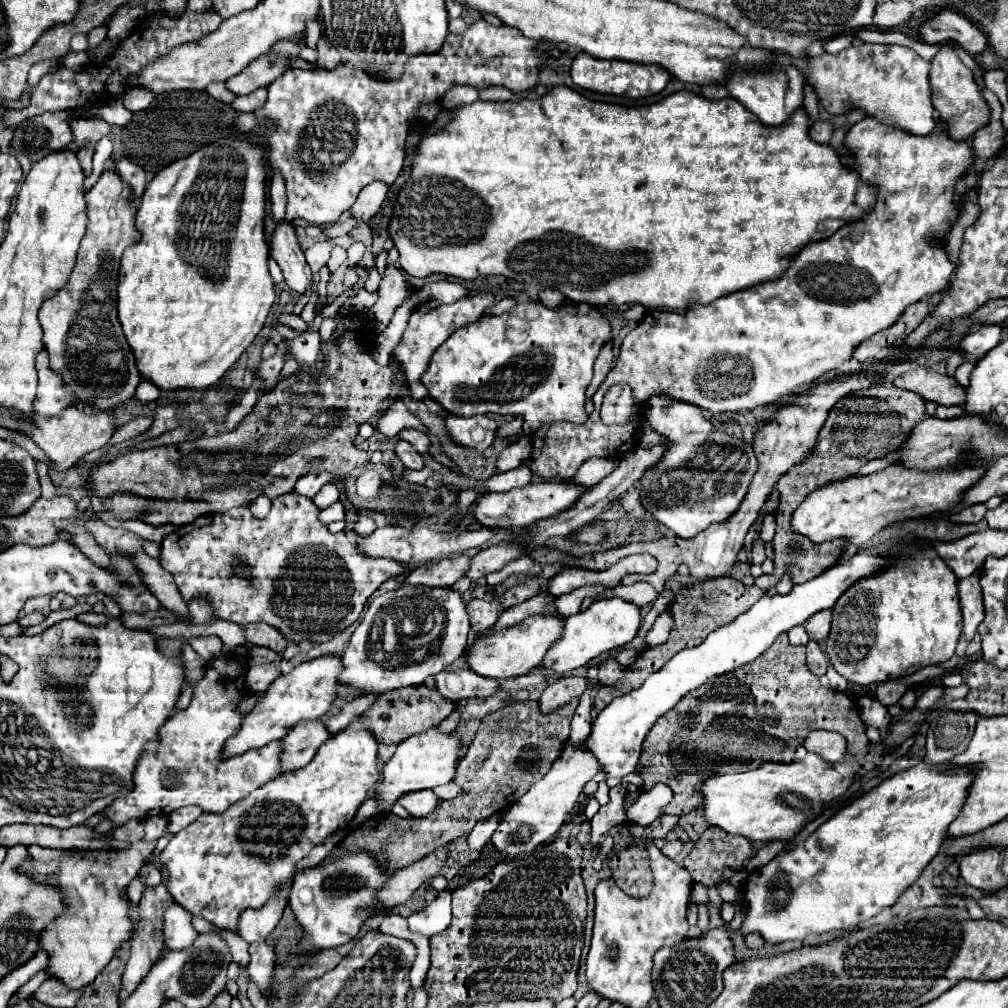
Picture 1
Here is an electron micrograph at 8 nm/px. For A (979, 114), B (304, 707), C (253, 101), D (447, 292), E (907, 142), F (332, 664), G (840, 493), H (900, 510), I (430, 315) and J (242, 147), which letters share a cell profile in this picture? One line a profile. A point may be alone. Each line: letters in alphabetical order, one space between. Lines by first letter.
A
B F
C
D
E
G H
I
J

